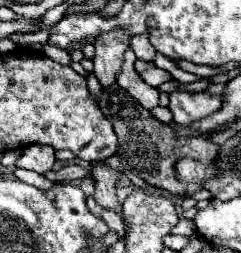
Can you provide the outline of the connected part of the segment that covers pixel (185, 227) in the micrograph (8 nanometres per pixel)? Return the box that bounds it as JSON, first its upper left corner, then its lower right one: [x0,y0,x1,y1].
[172,217,196,237]

